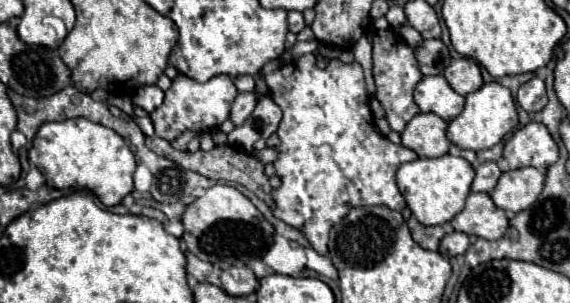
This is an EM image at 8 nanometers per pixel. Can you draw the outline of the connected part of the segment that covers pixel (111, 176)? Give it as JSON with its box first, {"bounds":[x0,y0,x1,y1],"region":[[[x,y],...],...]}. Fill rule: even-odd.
{"bounds":[28,117,136,205],"region":[[[84,117],[60,123],[44,123],[28,151],[28,159],[44,174],[47,185],[56,189],[84,187],[106,205],[118,205],[132,191],[136,159],[126,141],[112,129]]]}

